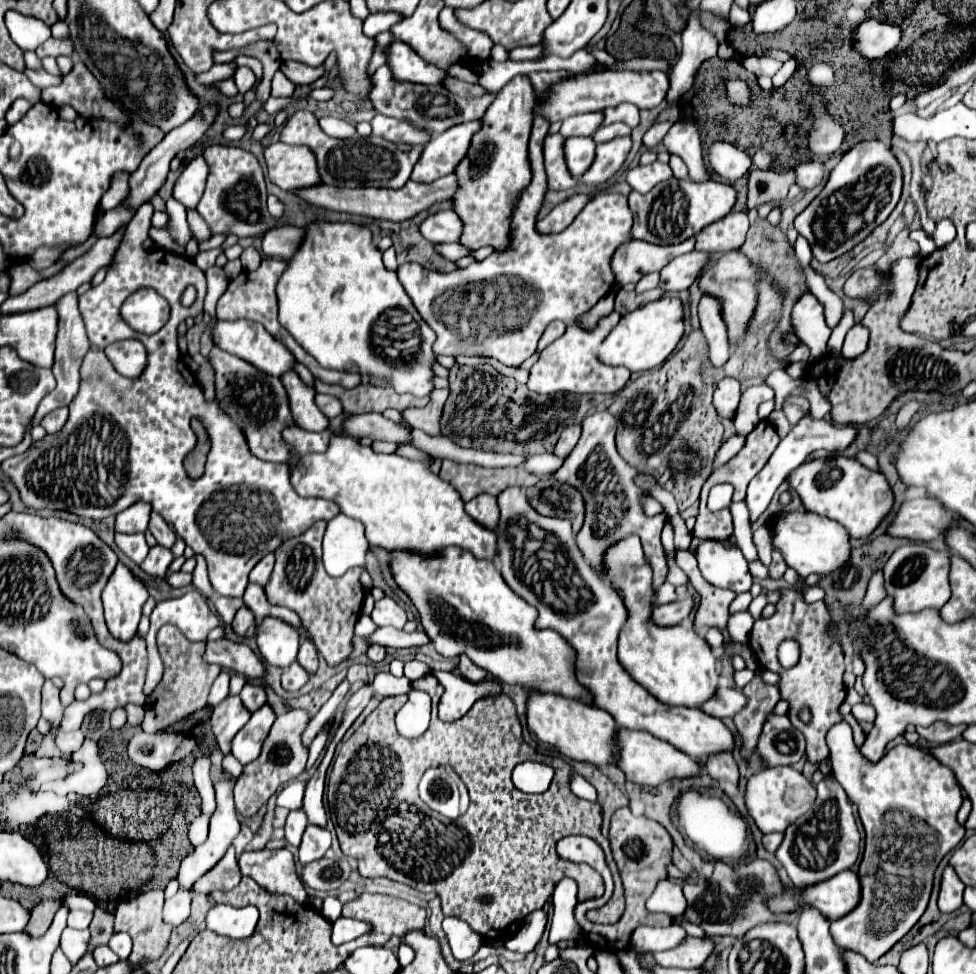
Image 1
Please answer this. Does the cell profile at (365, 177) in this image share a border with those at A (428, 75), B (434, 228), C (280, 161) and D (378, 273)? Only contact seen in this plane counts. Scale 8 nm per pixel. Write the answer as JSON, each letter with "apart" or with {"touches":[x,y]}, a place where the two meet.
{"A":"apart","B":"apart","C":{"touches":[311,151]},"D":"apart"}

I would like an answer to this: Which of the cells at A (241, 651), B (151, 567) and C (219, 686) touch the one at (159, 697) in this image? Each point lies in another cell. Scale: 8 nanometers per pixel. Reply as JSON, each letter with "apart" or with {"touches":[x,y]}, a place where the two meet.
{"A":{"touches":[206,661]},"B":"apart","C":{"touches":[211,686]}}

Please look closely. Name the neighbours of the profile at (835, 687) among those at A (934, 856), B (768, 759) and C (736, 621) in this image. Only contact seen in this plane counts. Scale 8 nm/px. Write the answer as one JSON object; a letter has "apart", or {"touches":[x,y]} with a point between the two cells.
{"A":{"touches":[826,737]},"B":{"touches":[798,730]},"C":{"touches":[749,632]}}

